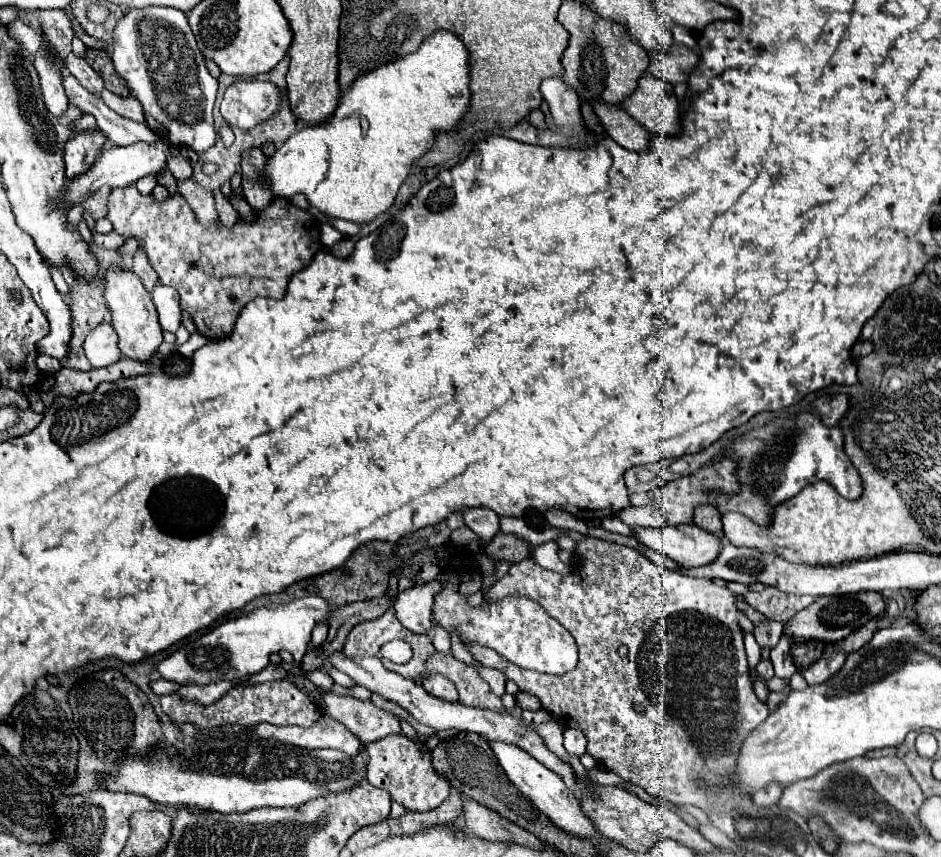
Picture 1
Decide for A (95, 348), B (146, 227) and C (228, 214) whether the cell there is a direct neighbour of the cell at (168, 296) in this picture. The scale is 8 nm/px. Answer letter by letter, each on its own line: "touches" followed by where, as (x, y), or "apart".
A: apart
B: touches (177, 294)
C: apart

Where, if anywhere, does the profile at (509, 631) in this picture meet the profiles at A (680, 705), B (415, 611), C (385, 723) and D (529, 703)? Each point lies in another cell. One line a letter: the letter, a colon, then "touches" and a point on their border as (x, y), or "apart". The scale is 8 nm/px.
A: touches (549, 616)
B: touches (434, 600)
C: apart
D: apart

